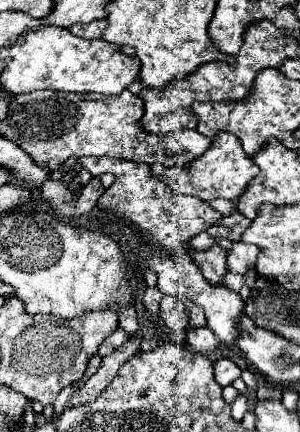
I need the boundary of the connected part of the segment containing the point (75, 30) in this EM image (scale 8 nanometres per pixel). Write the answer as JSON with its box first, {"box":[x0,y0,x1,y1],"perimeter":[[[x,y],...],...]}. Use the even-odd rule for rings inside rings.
{"box":[68,19,106,39],"perimeter":[[[96,19],[96,21],[88,23],[86,27],[84,27],[84,25],[72,25],[72,27],[68,27],[68,31],[70,31],[72,35],[84,37],[84,39],[100,39],[104,29],[106,29],[106,21],[104,21],[104,19]]]}

